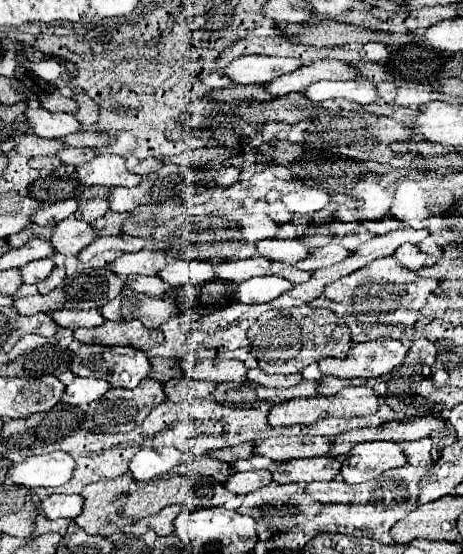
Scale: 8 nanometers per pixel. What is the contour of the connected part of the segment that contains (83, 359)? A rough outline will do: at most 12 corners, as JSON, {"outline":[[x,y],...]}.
{"outline":[[81,345],[69,371],[133,389],[151,365],[133,347]]}

